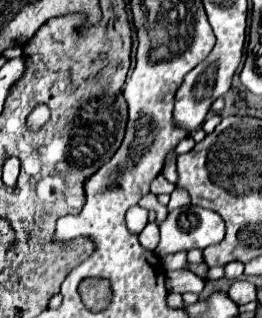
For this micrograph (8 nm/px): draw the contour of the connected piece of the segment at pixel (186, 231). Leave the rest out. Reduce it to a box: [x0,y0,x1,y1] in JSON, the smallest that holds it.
[156,207,224,255]

